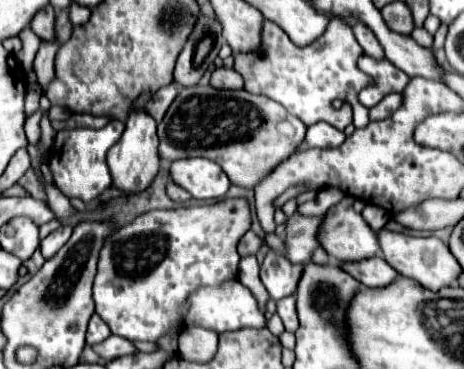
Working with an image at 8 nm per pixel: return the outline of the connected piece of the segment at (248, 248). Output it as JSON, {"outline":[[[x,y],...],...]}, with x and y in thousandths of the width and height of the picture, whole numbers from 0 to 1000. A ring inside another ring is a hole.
{"outline":[[[534,626],[534,631],[517,648],[517,659],[513,659],[513,686],[517,686],[517,696],[547,691],[547,686],[556,680],[556,669],[560,669],[556,637],[552,637],[547,626]]]}

